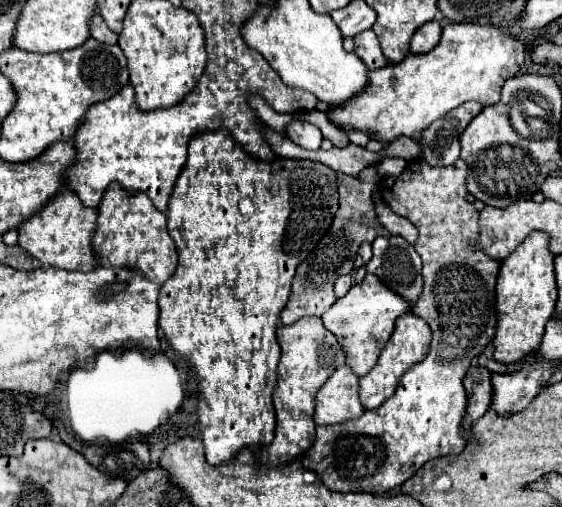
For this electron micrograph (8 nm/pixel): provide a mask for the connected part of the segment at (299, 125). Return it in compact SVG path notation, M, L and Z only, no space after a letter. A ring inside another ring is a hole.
M296 119L294 123L290 123L288 125L288 129L286 129L286 135L294 141L294 143L298 143L300 147L304 147L304 149L320 149L320 143L322 143L322 133L320 133L320 129L316 127L316 125L312 125L312 123L308 123L308 121L304 121L304 119Z

